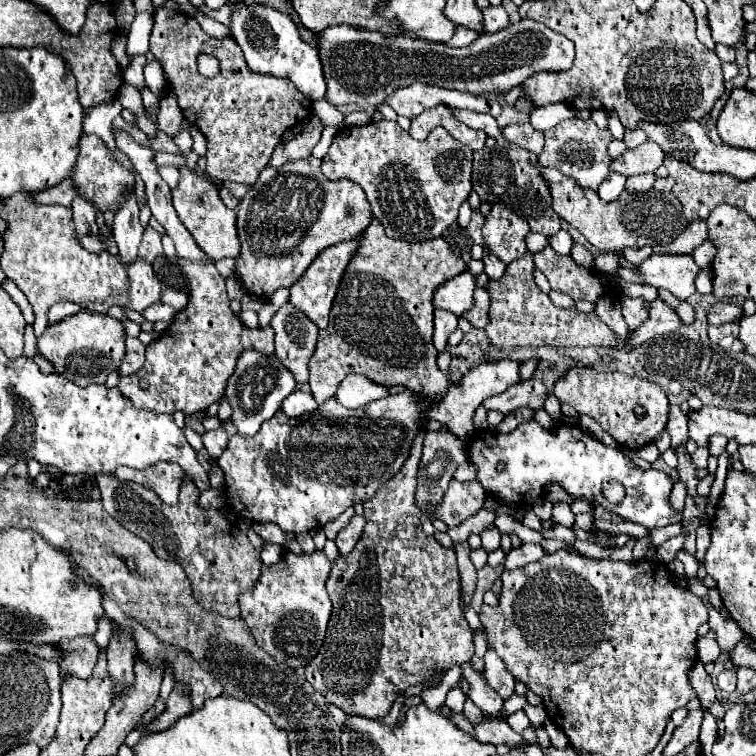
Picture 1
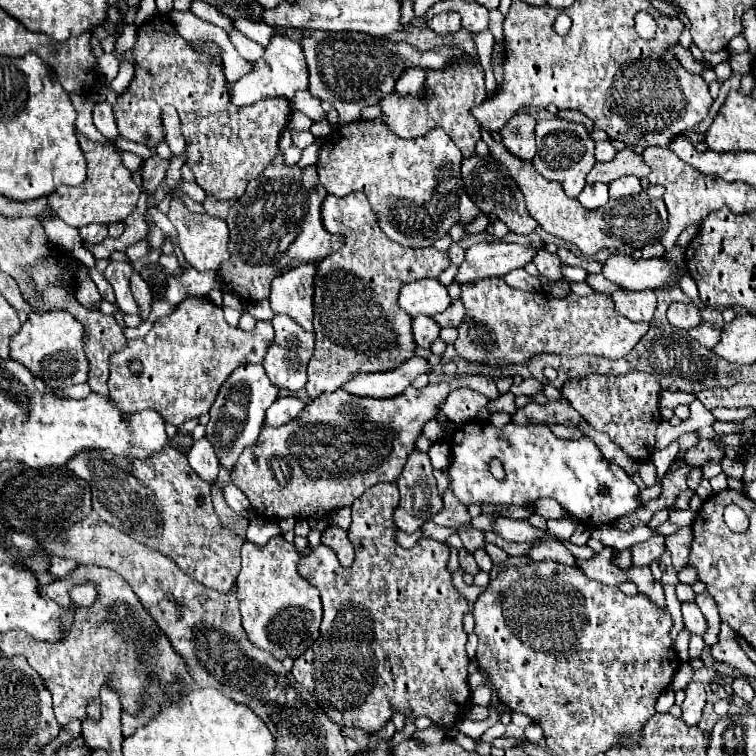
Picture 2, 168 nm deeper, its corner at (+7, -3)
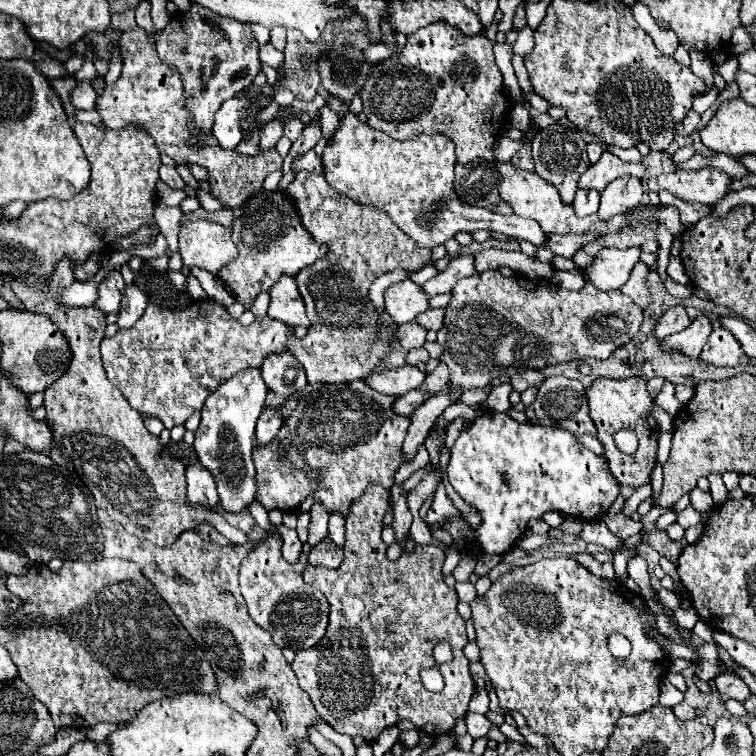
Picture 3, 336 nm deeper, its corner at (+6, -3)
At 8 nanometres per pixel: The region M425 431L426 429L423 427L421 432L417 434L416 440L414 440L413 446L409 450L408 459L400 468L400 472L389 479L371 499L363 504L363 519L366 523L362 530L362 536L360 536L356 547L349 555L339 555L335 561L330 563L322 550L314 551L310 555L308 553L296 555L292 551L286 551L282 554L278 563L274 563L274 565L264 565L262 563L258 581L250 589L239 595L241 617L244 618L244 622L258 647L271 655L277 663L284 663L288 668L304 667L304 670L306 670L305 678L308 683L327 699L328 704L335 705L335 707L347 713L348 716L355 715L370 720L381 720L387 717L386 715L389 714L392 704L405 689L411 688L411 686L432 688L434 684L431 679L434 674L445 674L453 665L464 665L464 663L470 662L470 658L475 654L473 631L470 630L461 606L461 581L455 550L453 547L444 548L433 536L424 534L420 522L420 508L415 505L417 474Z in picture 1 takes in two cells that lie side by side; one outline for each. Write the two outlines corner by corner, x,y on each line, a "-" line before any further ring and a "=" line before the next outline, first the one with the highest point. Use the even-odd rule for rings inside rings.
425,427
421,428
413,442
411,450
409,450
408,459
404,462
400,472
389,479
383,487
380,487
378,492
365,501
363,504
363,519
366,521
362,536
354,550
349,555
339,555
335,561
331,563
330,574
326,580
326,590
332,603
331,617
328,620
327,632
324,641
311,663
304,667
306,679
308,683
316,689
325,699
328,704
335,705
348,716
355,715
370,720
381,720
389,714
392,704
398,698
400,693
411,686
422,686
422,688
432,688
431,682
434,674
445,674
453,665
464,665
470,662
470,658
475,654
475,646
473,643
473,631
470,630
467,619
462,610
461,600
461,581
459,568
456,563
456,553
453,547
444,548
433,536
424,534
420,522
420,508
415,505
415,491
417,486
417,474
419,461
422,455
423,434
426,431
=
322,550
314,553
296,555
286,551
274,565
264,565
260,568
260,578
250,589
239,595
239,609
248,630
258,647
271,655
277,663
284,663
288,668
305,667
311,663
318,653
326,632
328,620
331,617
332,603
326,590
326,580
330,574
331,563

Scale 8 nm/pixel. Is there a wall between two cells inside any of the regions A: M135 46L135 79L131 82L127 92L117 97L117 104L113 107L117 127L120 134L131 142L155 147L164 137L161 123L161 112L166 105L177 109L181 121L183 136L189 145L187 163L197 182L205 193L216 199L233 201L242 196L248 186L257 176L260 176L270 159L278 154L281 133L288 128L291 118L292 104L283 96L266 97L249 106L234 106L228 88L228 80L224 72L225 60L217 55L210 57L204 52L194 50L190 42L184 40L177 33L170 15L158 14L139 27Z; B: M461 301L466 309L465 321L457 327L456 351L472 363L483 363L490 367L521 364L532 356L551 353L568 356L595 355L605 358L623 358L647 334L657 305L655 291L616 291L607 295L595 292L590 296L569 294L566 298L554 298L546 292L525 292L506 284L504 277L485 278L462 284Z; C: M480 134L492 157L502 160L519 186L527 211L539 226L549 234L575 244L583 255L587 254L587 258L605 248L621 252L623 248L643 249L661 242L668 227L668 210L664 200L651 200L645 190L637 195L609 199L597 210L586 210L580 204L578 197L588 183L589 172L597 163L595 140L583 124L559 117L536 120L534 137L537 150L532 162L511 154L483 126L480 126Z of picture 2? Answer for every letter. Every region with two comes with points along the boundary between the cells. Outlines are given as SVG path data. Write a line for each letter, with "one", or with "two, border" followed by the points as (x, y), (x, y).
A: one
B: two, border (612, 296), (613, 308), (618, 313), (632, 321), (643, 320), (649, 323)
C: two, border (532, 162), (532, 165), (543, 176), (555, 180), (569, 197), (577, 199)

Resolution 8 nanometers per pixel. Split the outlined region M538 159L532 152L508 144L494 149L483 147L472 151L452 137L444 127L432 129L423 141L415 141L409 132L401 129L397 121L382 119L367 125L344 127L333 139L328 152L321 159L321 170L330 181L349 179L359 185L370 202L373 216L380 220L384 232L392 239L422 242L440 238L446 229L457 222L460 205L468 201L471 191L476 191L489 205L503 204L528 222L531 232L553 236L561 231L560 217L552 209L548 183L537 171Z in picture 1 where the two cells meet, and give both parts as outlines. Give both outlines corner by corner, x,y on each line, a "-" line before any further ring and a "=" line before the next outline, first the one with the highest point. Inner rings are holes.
386,119
340,129
321,159
321,170
327,179
349,179
365,191
373,216
380,220
388,237
409,242
440,238
446,229
457,222
460,205
468,201
468,195
473,190
472,169
472,149
452,137
444,127
435,127
423,141
415,141
409,132
401,129
397,121
=
517,145
495,146
494,149
484,146
483,149
473,151
471,183
482,202
491,206
505,205
528,222
531,232
551,237
561,231
561,218
552,209
548,183
537,171
537,165
537,156

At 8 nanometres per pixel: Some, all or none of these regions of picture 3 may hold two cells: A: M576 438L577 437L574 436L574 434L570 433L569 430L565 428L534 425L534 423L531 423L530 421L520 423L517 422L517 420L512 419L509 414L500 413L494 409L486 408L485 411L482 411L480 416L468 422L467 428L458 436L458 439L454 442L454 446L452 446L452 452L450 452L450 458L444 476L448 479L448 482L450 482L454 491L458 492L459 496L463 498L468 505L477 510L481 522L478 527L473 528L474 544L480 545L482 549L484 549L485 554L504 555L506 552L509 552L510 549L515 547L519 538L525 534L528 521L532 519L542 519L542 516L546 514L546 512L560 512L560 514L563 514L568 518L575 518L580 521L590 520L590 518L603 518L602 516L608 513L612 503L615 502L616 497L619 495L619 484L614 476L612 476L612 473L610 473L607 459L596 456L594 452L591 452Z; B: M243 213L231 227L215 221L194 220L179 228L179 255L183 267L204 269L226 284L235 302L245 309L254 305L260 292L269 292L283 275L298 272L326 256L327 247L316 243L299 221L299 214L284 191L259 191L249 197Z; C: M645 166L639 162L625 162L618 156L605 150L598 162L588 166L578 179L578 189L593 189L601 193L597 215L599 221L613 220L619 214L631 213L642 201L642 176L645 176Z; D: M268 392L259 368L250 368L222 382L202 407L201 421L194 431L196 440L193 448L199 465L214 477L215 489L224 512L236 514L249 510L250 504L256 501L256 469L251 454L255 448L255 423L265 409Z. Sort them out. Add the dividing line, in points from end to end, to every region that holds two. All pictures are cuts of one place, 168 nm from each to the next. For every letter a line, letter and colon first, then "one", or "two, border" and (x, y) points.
A: one
B: two, border (231, 227), (230, 236), (237, 247), (237, 254), (217, 275)
C: two, border (640, 178), (633, 175), (616, 178), (600, 192)
D: one

